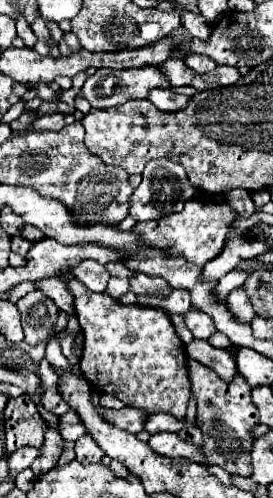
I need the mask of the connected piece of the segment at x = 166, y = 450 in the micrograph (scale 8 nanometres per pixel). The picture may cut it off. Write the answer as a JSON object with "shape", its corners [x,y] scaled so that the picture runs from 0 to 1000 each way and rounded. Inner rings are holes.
{"shape":[[[568,869],[546,882],[546,898],[597,918],[626,918],[626,922],[692,918],[722,930],[744,930],[729,898],[714,898],[700,890],[678,890],[670,882],[648,878],[648,869]]]}

